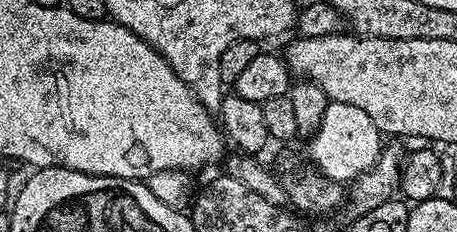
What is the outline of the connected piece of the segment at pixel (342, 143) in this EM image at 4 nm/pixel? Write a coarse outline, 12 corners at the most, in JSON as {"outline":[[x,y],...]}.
{"outline":[[329,101],[311,164],[351,183],[379,159],[382,134],[350,103]]}

